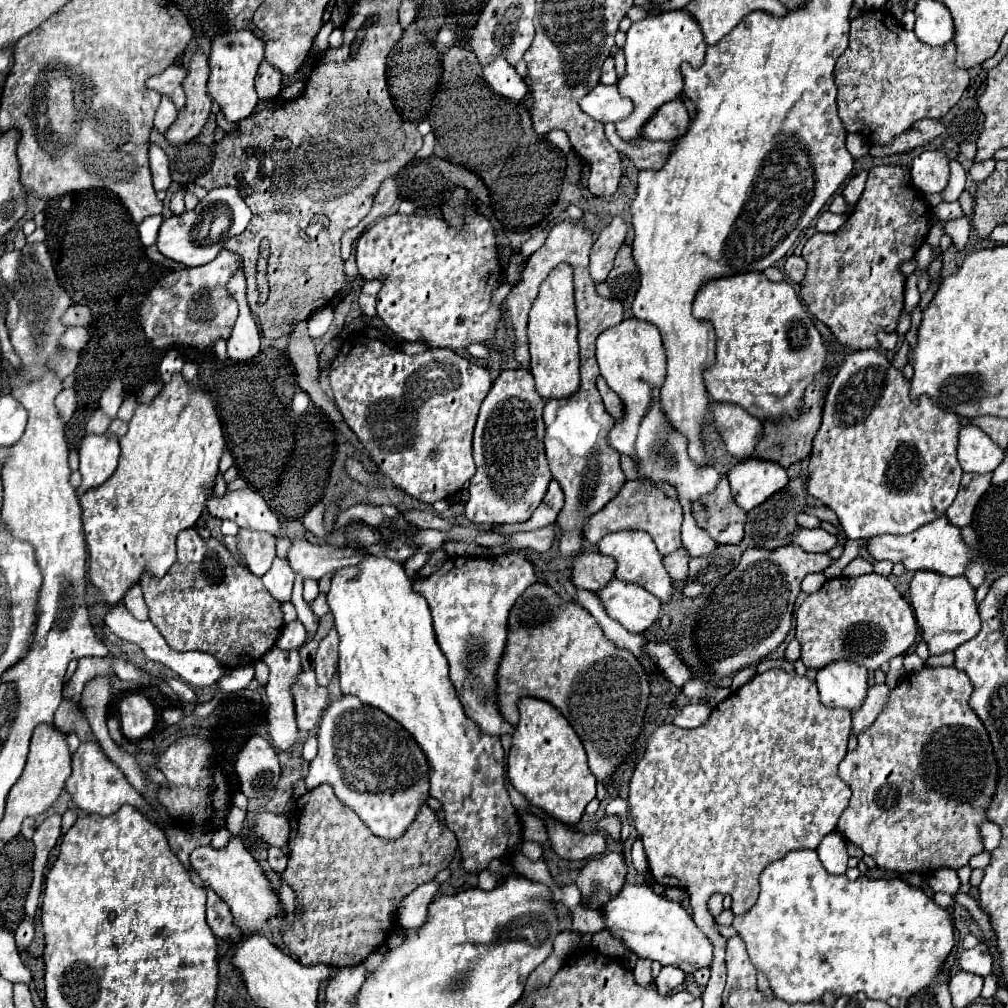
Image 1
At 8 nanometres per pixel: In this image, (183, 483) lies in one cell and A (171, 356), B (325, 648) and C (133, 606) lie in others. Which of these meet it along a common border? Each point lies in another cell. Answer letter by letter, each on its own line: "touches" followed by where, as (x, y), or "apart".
A: touches (171, 377)
B: apart
C: touches (127, 589)

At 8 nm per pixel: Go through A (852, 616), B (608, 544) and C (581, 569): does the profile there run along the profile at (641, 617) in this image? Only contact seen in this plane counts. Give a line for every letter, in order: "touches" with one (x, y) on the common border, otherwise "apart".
A: apart
B: touches (642, 587)
C: touches (606, 586)

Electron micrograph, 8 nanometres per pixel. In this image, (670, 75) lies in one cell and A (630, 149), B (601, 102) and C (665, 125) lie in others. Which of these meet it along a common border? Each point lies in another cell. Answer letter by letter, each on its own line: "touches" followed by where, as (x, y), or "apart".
A: touches (624, 138)
B: touches (631, 102)
C: touches (653, 113)

